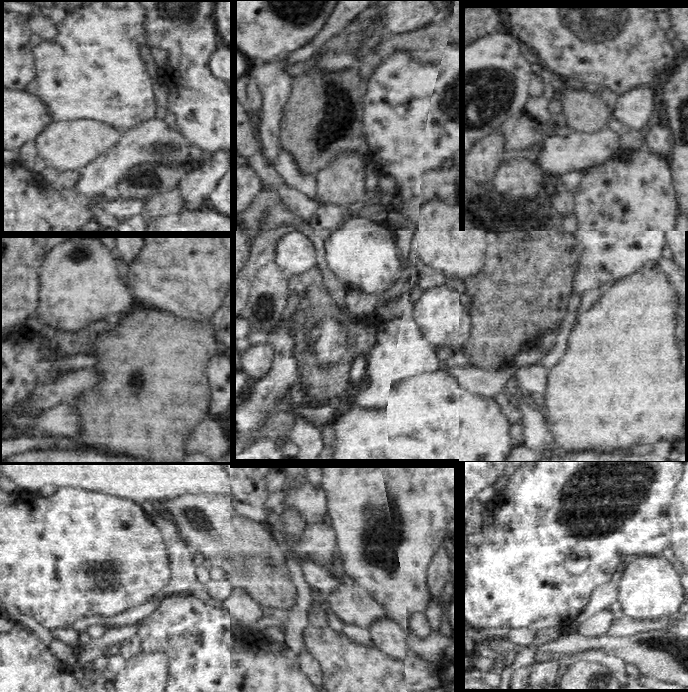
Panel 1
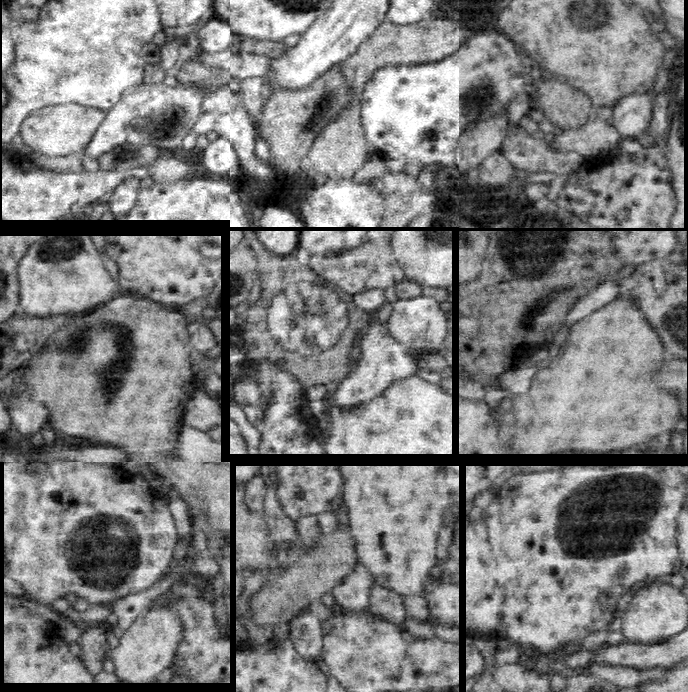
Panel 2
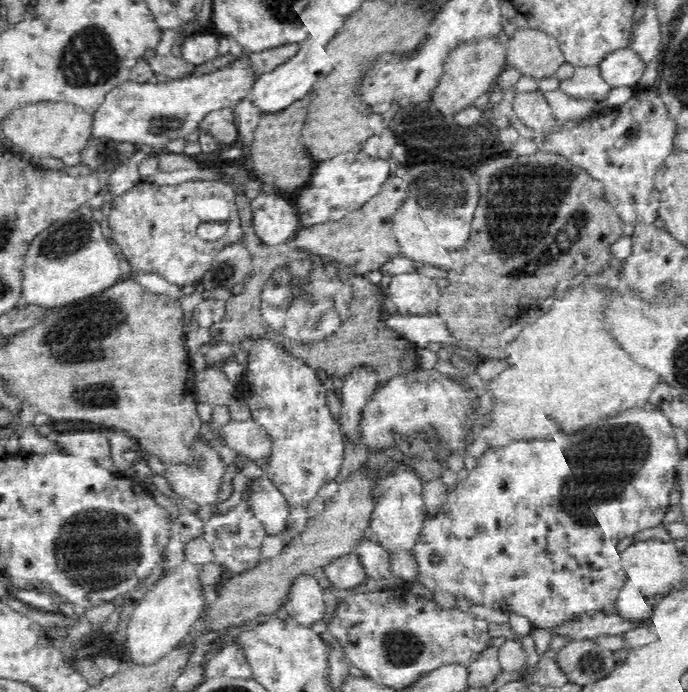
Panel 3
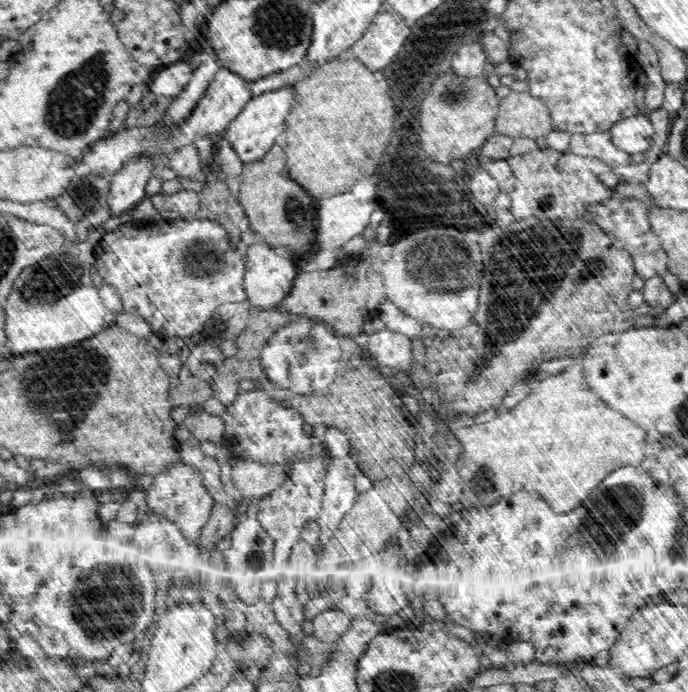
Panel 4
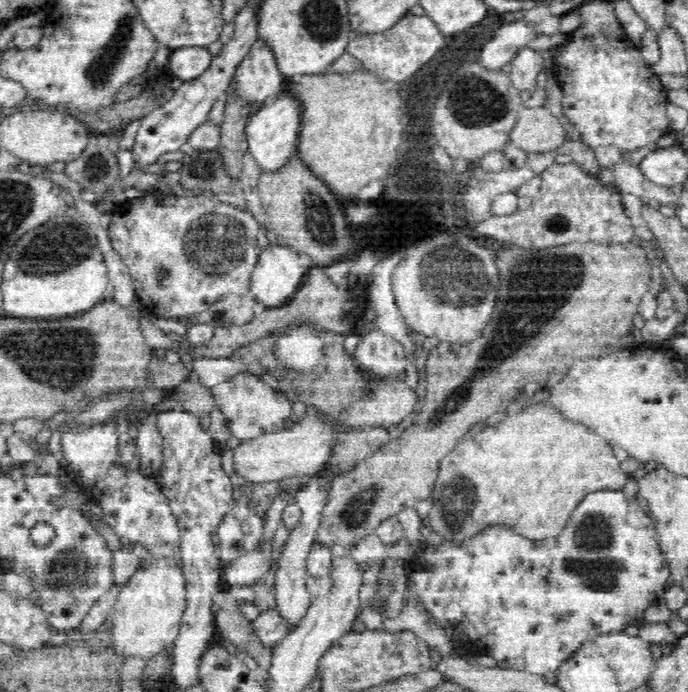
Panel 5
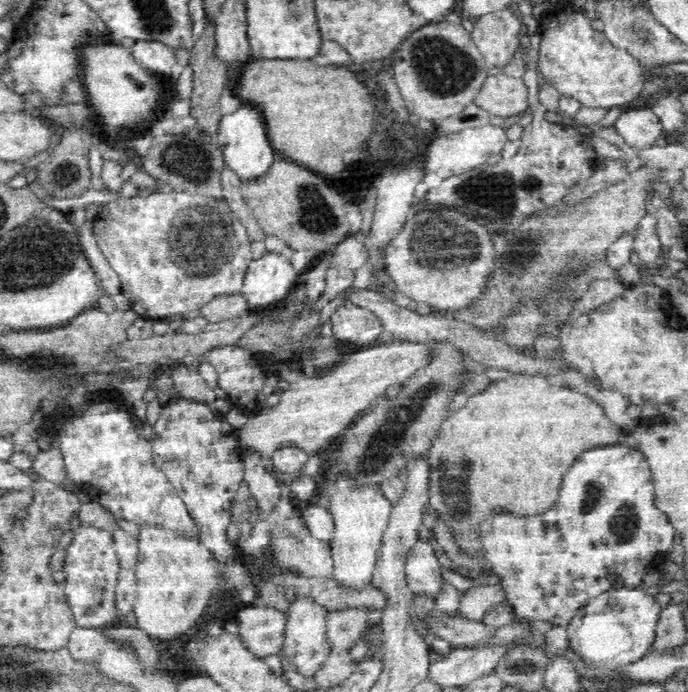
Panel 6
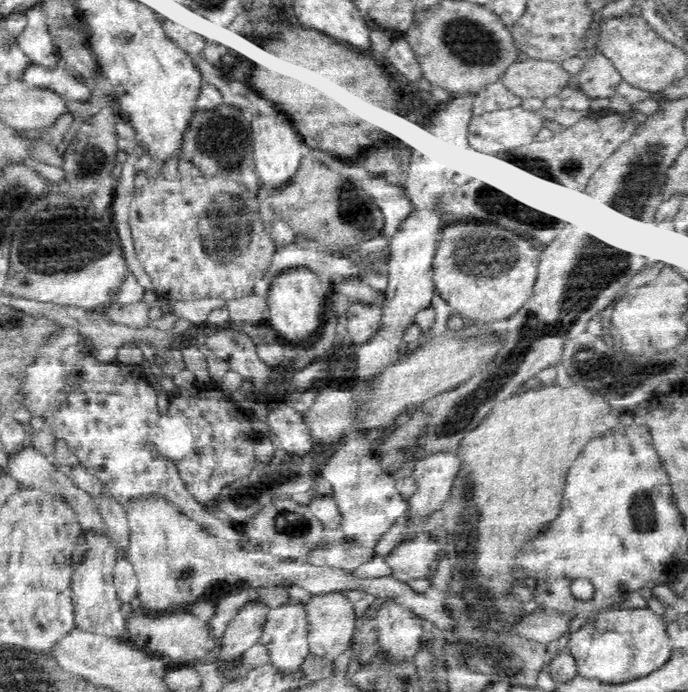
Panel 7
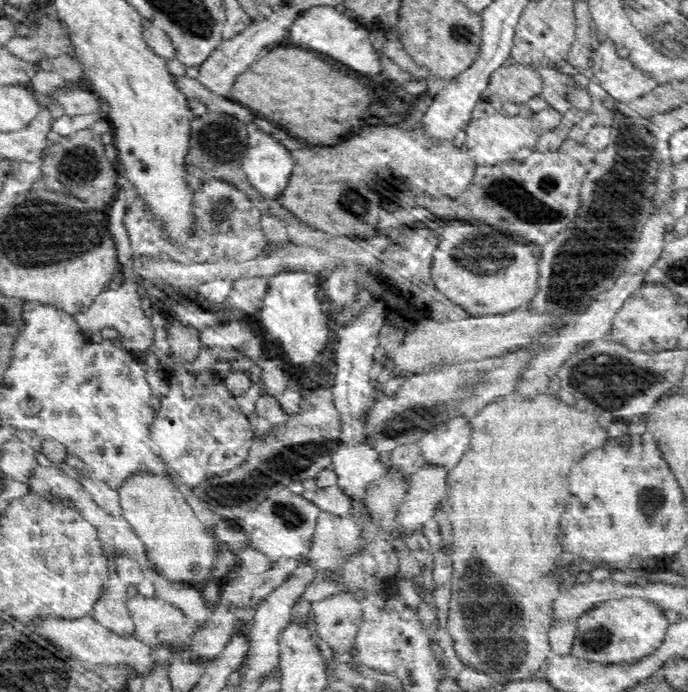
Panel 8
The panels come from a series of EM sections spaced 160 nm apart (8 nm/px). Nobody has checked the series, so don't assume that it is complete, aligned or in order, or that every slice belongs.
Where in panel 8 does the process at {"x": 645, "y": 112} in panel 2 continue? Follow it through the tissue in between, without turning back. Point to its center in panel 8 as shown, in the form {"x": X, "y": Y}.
{"x": 684, "y": 145}

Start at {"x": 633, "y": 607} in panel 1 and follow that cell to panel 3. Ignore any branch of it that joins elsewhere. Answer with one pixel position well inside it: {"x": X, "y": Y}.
{"x": 647, "y": 569}

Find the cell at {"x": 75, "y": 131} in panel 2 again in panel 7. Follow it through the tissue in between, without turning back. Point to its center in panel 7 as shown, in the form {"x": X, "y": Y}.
{"x": 22, "y": 105}

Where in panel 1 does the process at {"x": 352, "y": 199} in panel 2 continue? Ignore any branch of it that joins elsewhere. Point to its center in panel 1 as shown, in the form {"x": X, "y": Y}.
{"x": 362, "y": 252}

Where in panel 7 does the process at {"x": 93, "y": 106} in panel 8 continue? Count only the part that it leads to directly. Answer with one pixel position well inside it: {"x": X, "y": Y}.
{"x": 62, "y": 81}

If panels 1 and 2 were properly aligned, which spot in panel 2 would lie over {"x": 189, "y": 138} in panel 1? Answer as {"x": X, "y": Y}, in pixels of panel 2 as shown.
{"x": 182, "y": 114}

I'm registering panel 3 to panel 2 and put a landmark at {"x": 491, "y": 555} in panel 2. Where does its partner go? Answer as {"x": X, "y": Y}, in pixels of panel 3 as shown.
{"x": 494, "y": 528}

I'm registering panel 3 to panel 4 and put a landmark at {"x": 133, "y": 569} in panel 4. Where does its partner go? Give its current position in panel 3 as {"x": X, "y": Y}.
{"x": 123, "y": 519}

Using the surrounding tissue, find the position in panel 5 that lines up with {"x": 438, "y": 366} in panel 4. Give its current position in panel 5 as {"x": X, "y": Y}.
{"x": 436, "y": 375}

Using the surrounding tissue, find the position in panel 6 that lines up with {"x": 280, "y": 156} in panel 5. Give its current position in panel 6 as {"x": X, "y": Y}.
{"x": 257, "y": 144}

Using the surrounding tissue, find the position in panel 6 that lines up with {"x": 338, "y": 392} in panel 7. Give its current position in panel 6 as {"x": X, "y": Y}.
{"x": 313, "y": 379}

